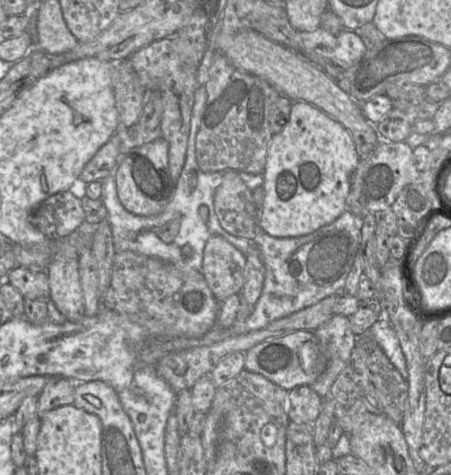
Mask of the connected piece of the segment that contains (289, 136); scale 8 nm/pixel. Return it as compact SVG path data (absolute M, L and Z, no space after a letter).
M293 101L290 118L283 130L273 134L264 170L264 202L259 225L267 234L277 237L299 237L333 223L346 209L351 190L351 175L359 163L351 134L336 120L316 106Z

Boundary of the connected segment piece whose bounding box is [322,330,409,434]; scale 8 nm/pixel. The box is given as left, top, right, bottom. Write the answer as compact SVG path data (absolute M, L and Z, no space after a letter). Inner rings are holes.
M366 330L359 335L355 335L355 345L347 365L337 376L326 396L322 398L332 402L333 415L342 427L343 432L352 434L356 428L374 415L385 414L400 425L406 416L408 388L408 381L402 377L401 373L390 362L372 332Z

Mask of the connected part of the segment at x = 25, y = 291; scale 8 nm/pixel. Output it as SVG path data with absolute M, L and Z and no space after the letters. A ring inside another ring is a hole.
M17 266L7 274L5 281L16 288L24 299L49 298L50 288L46 271Z

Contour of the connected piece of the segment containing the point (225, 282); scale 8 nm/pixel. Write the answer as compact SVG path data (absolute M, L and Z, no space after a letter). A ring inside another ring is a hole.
M213 235L207 240L201 272L218 302L240 293L245 265L246 255L222 236Z

